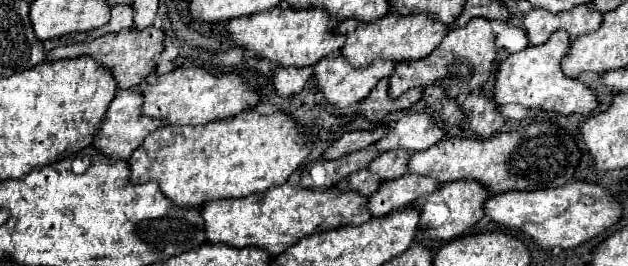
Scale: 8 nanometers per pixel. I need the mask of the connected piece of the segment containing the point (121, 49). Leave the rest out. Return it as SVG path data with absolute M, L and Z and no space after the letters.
M148 26L144 30L130 28L130 30L122 30L118 34L106 34L102 38L92 40L92 42L82 42L82 44L54 48L50 54L46 54L46 58L60 60L60 58L76 58L76 56L88 54L94 60L98 60L100 64L104 64L108 70L112 70L120 90L128 90L128 88L138 86L140 82L144 82L146 76L156 70L156 60L154 58L164 50L164 40L166 40L164 32L154 28L154 26Z

